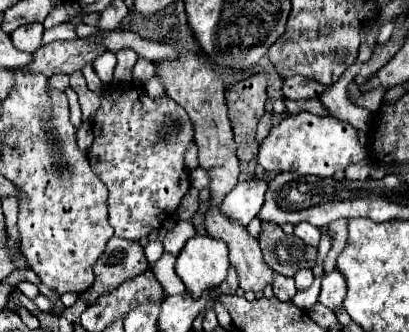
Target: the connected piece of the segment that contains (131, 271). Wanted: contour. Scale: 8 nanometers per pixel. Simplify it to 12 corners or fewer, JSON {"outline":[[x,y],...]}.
{"outline":[[111,237],[99,257],[93,287],[79,297],[101,295],[149,269],[137,241]]}

